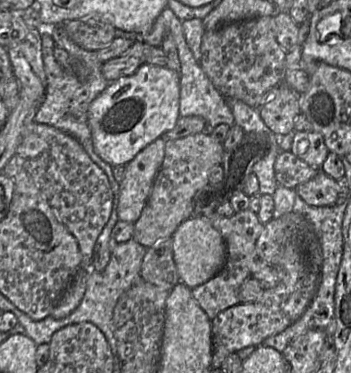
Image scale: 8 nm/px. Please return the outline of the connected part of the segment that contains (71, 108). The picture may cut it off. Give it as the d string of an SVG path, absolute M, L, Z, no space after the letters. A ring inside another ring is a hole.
M63 23L54 25L52 35L47 34L41 37L43 64L47 77L47 86L44 98L40 102L35 114L34 121L56 127L76 138L83 146L91 160L107 175L113 192L112 211L109 220L96 240L94 250L95 252L98 252L98 249L101 246L111 246L112 249L112 229L119 221L118 203L120 187L119 183L114 178L113 166L105 162L94 150L91 129L88 122L88 107L90 103L109 85L109 82L104 78L101 72L103 63L98 59L96 51L85 50L74 43L69 38ZM55 46L65 49L72 57L79 60L84 65L87 72L85 79L81 80L76 75L66 71L56 61L53 52Z

